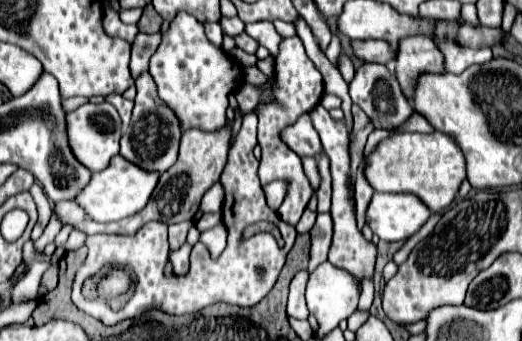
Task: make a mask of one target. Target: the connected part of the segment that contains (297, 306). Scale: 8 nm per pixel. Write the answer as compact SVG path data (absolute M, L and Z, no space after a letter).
M299 271L293 281L291 281L291 291L289 291L289 303L287 303L287 313L295 319L307 319L309 309L305 305L305 285L307 285L307 271Z

